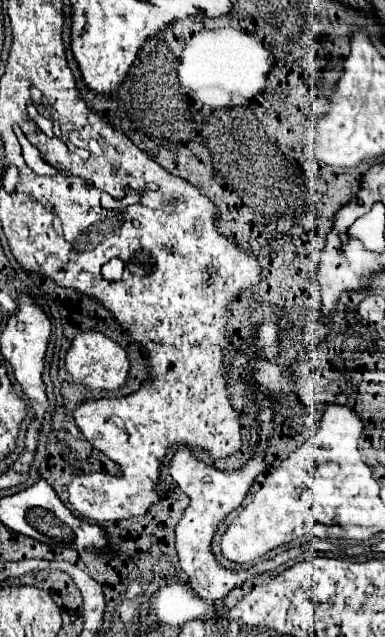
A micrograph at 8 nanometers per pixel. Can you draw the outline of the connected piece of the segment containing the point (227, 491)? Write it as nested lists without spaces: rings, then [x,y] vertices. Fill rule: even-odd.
[[[257,396],[257,406],[261,410],[259,414],[259,444],[257,444],[257,450],[255,450],[255,456],[241,468],[241,470],[235,470],[235,472],[219,472],[203,462],[199,462],[187,446],[179,446],[175,456],[173,456],[173,462],[171,462],[171,476],[173,480],[179,484],[179,488],[191,498],[191,504],[185,508],[183,512],[183,518],[179,520],[177,528],[175,528],[175,536],[177,536],[177,554],[179,554],[179,564],[181,568],[185,570],[185,574],[189,576],[189,584],[191,588],[205,600],[215,600],[215,598],[223,598],[231,588],[235,586],[241,586],[243,582],[247,582],[249,578],[253,578],[255,574],[262,574],[267,571],[272,571],[278,566],[289,563],[291,561],[297,561],[304,549],[302,546],[296,546],[288,551],[284,551],[281,555],[277,555],[272,559],[259,562],[243,572],[235,572],[235,570],[229,570],[229,568],[223,568],[217,560],[215,560],[215,554],[211,550],[211,540],[213,540],[213,534],[217,532],[219,524],[225,520],[227,514],[231,510],[235,510],[245,494],[249,492],[249,488],[253,486],[255,478],[259,474],[265,472],[265,452],[267,452],[267,446],[269,446],[269,438],[275,430],[275,420],[273,420],[273,410],[269,406],[269,402],[261,402],[261,396]]]

